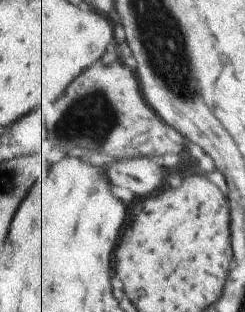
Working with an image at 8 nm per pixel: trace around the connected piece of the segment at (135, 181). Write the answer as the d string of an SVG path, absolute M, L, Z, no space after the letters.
M146 157L121 158L104 169L113 185L127 188L139 197L147 197L163 185L163 167Z

